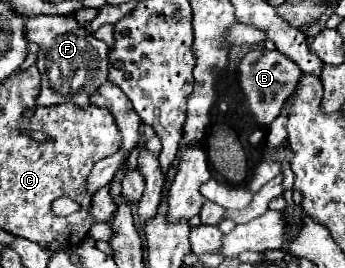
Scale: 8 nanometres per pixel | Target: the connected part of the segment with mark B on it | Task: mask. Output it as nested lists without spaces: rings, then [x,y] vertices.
[[[254,48],[242,58],[240,86],[246,96],[250,114],[260,126],[270,126],[274,122],[274,118],[280,114],[280,108],[284,106],[288,96],[296,90],[296,80],[300,80],[300,76],[302,76],[300,68],[278,50],[268,52],[264,48]]]

